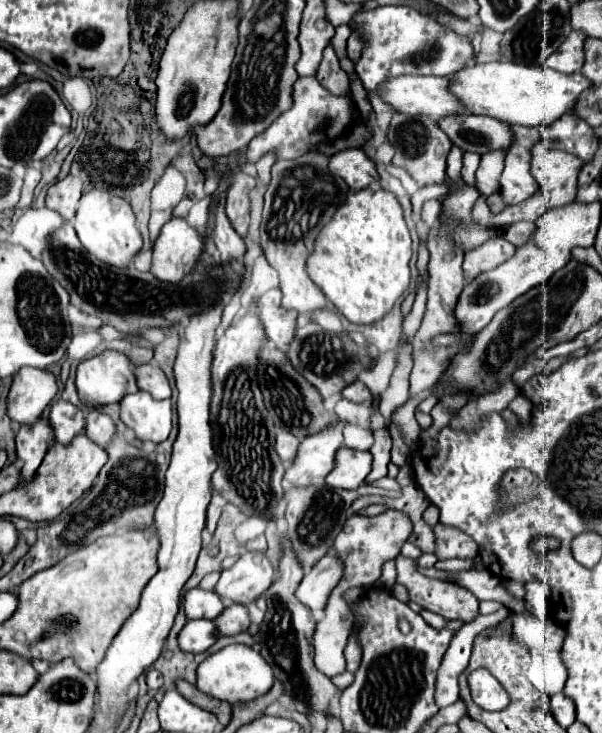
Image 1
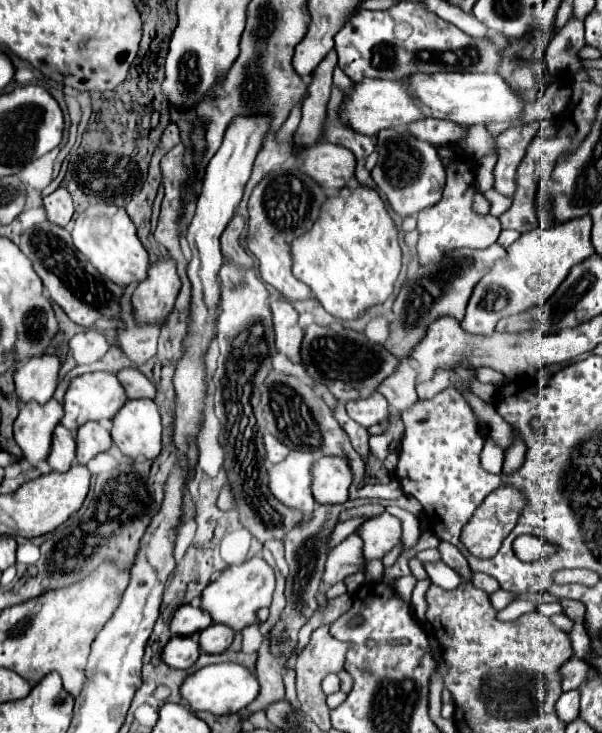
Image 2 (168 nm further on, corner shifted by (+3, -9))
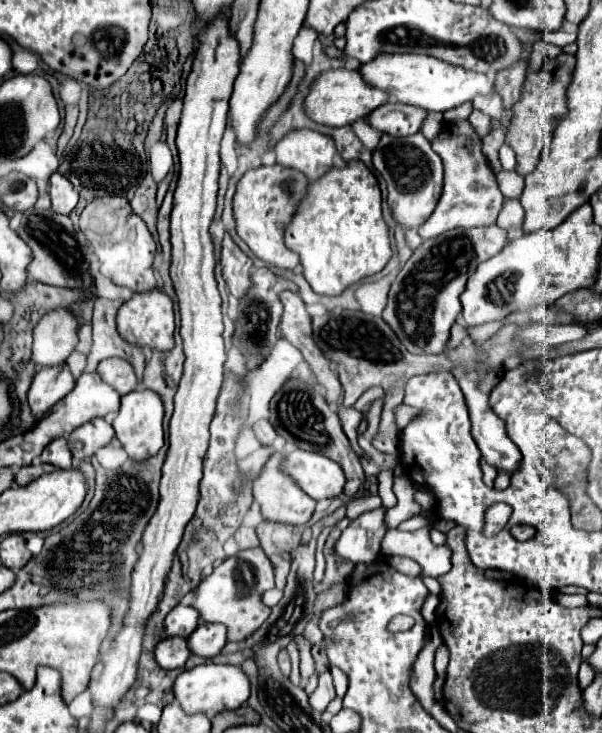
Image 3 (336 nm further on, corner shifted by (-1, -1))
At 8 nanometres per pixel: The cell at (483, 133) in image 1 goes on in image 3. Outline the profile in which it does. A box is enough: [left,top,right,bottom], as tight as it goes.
[367,102,427,136]

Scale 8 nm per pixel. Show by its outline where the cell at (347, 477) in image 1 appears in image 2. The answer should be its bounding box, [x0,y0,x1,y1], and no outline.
[311,456,351,504]

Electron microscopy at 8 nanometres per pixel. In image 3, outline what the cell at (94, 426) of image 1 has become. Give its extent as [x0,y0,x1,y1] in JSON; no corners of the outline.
[69,418,115,460]

